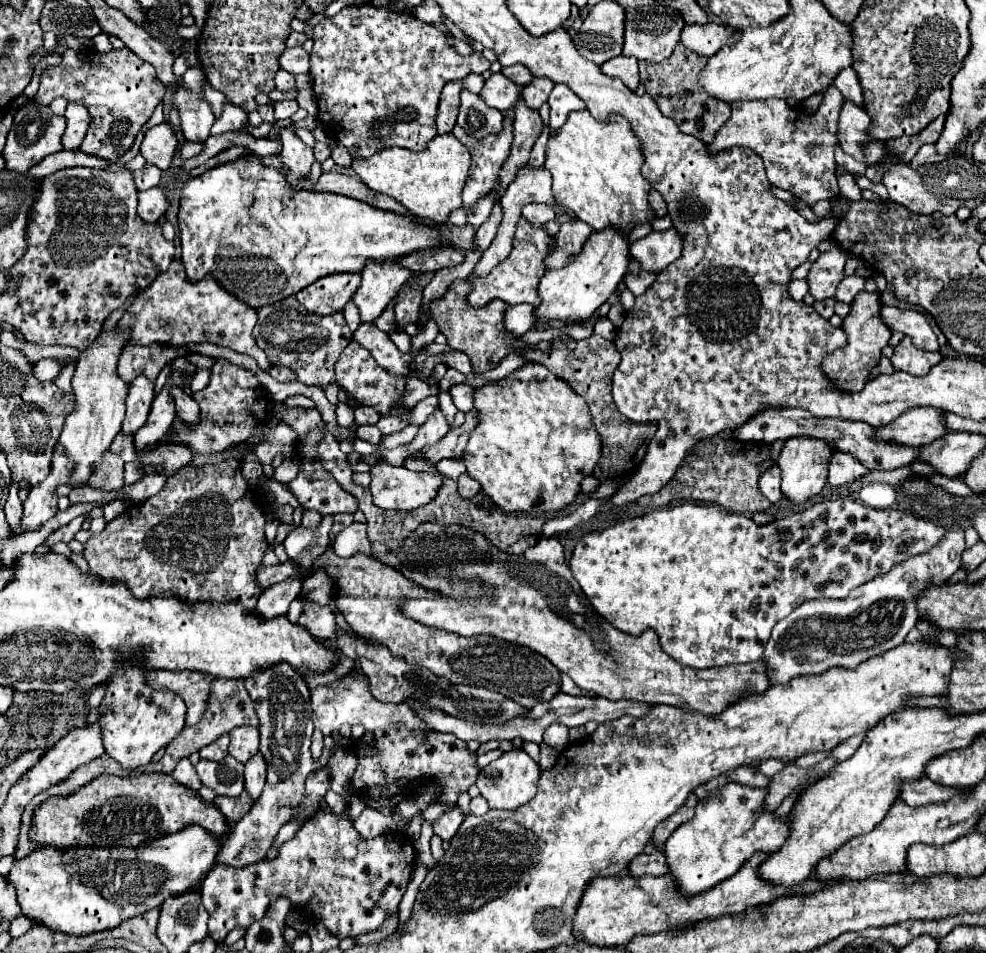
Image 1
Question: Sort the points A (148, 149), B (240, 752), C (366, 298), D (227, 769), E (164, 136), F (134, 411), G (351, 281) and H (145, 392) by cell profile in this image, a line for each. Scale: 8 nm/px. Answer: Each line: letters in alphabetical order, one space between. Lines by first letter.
A E
B
C
D
F H
G

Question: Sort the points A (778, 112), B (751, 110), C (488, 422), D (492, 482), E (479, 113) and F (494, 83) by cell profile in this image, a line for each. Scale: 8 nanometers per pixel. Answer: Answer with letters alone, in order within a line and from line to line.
A B
C D
E
F

